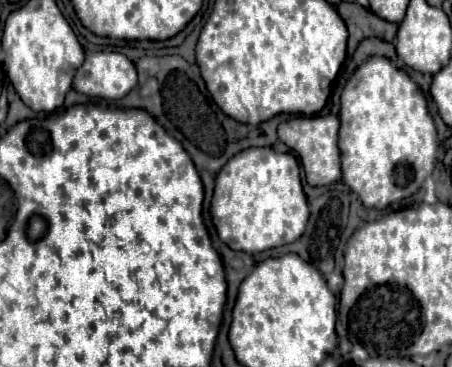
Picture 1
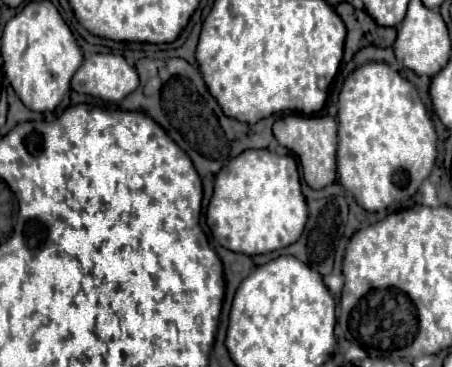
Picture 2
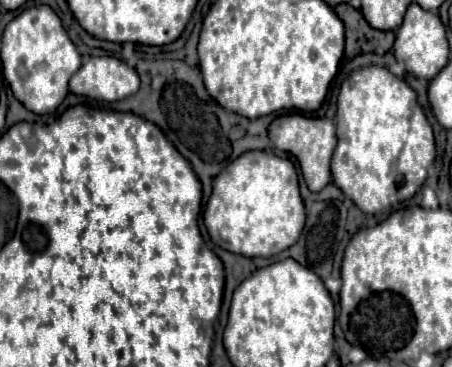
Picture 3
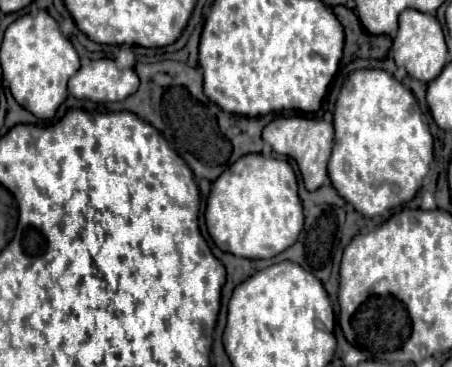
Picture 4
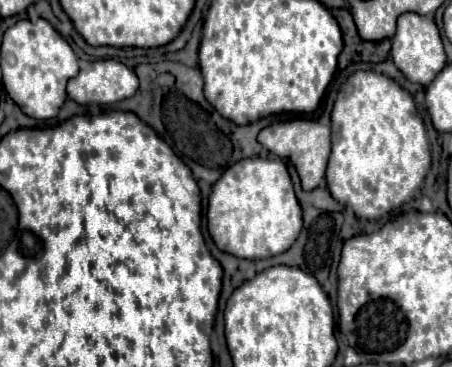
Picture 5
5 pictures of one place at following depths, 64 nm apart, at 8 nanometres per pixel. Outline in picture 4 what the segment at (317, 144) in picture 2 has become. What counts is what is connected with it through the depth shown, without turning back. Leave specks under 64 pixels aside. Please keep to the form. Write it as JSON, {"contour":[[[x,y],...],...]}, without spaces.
{"contour":[[[300,116],[278,118],[278,120],[272,120],[262,130],[262,140],[266,144],[270,144],[274,152],[296,160],[306,190],[318,190],[322,186],[322,182],[328,180],[326,166],[328,166],[328,158],[330,158],[330,150],[332,150],[332,140],[334,140],[332,124],[328,124],[324,120],[310,120],[310,118],[300,118]]]}

